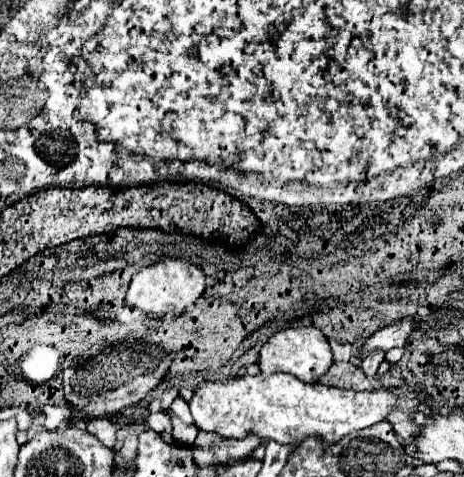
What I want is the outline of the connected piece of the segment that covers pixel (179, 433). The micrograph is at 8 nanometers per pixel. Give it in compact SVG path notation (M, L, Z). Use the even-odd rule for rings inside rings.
M170 408L166 410L166 414L168 414L170 420L172 420L172 436L174 436L174 442L176 442L176 444L182 444L182 446L194 444L194 440L196 440L196 436L198 436L198 428L192 426L192 424L184 424Z

